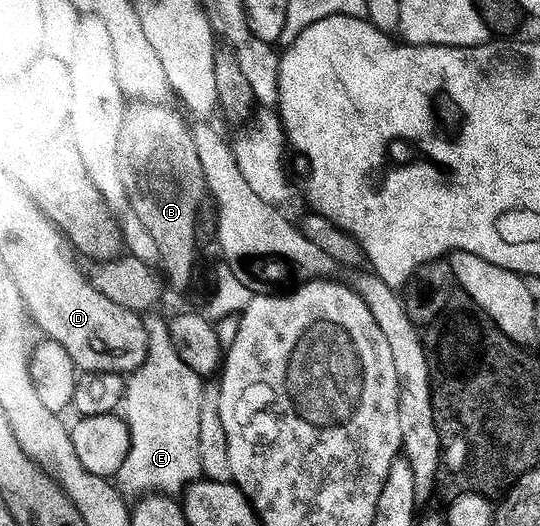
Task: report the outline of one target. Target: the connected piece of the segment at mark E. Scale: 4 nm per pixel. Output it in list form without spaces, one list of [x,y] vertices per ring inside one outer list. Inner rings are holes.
[[[155,315],[143,316],[149,338],[147,358],[126,381],[126,395],[139,397],[129,417],[131,446],[117,473],[117,487],[132,498],[148,493],[179,494],[203,476],[201,416],[205,407],[204,381],[181,362],[171,340],[168,321]]]

